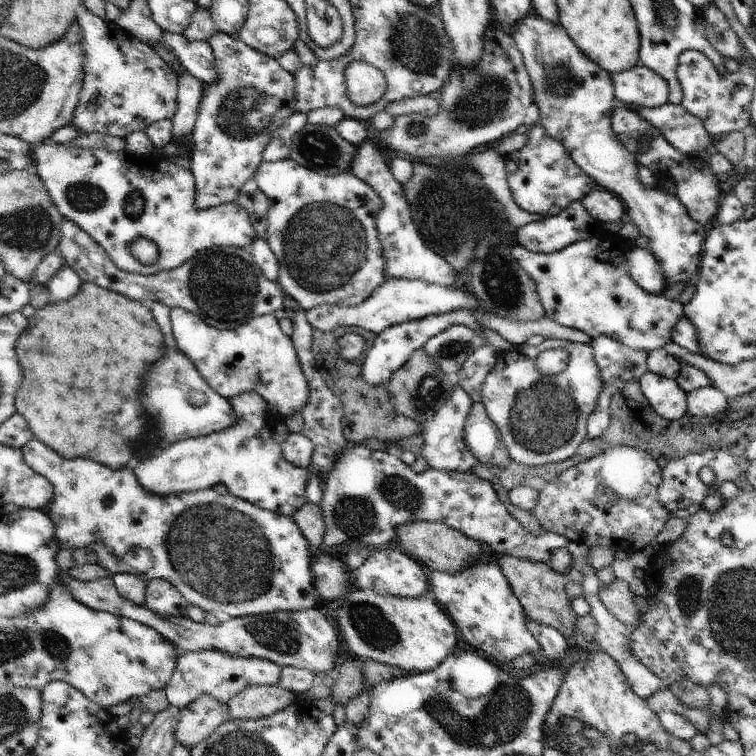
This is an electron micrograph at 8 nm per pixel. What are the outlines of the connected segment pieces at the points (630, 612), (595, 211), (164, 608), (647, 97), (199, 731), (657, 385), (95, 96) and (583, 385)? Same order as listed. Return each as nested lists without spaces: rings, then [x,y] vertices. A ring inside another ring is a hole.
[[[618,580],[600,587],[598,596],[602,604],[622,624],[626,626],[638,626],[640,624],[640,612],[634,604],[634,593],[631,584]]]
[[[606,188],[591,190],[581,201],[586,212],[602,224],[626,218],[623,201]]]
[[[152,579],[147,582],[145,604],[160,616],[186,616],[188,602],[168,580]]]
[[[636,64],[628,70],[612,73],[610,78],[613,80],[615,98],[625,102],[628,106],[636,105],[639,107],[656,108],[669,102],[670,88],[668,82],[662,76],[658,76],[658,74],[646,68],[646,66]]]
[[[202,694],[190,706],[181,710],[176,732],[176,742],[192,750],[204,742],[228,717],[228,705],[208,694]]]
[[[646,371],[639,385],[647,402],[665,419],[677,421],[687,413],[687,392],[675,379]]]
[[[83,8],[77,18],[76,21],[83,32],[82,52],[85,54],[83,62],[85,77],[74,120],[68,125],[75,124],[86,133],[106,133],[125,139],[133,132],[145,132],[147,126],[162,119],[172,120],[178,108],[179,78],[171,66],[168,66],[152,47],[110,21],[104,21],[93,12]]]
[[[544,339],[535,347],[522,343],[498,352],[496,364],[482,385],[481,403],[498,427],[512,461],[532,467],[545,466],[574,456],[585,440],[587,418],[596,406],[601,386],[592,345]],[[548,349],[564,349],[568,353],[566,370],[555,377],[544,376],[537,369],[538,355]]]

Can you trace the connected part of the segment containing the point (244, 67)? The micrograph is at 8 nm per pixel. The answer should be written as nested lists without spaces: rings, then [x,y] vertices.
[[[216,31],[208,40],[210,48],[213,50],[214,55],[214,70],[217,75],[212,84],[209,84],[205,89],[203,88],[202,96],[197,108],[197,115],[195,118],[195,125],[191,132],[191,137],[194,139],[195,145],[193,152],[190,156],[190,172],[195,178],[195,201],[194,206],[196,209],[204,210],[211,209],[215,206],[231,203],[236,201],[242,186],[249,180],[254,179],[256,170],[259,169],[260,163],[263,161],[262,151],[271,143],[275,131],[283,125],[288,117],[291,117],[295,112],[295,76],[284,70],[278,59],[266,56],[253,48],[250,48],[247,44],[244,44],[238,37],[227,35],[226,33]]]

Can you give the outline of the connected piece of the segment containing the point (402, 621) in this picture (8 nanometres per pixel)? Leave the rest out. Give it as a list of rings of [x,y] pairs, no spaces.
[[[360,589],[352,591],[342,600],[338,608],[340,638],[347,644],[352,656],[359,660],[368,659],[382,664],[396,666],[409,673],[430,672],[449,655],[458,642],[459,630],[430,596],[400,598],[378,594],[373,590]]]

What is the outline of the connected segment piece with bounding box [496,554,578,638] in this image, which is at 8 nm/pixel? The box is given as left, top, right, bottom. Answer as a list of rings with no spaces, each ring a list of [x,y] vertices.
[[[502,554],[496,558],[499,568],[508,579],[512,592],[520,601],[528,618],[556,628],[566,638],[575,634],[578,617],[574,616],[572,606],[570,606],[570,598],[566,594],[566,584],[571,581],[572,576],[569,574],[562,575],[552,570],[546,562],[532,562],[532,560],[514,558],[508,554]]]

